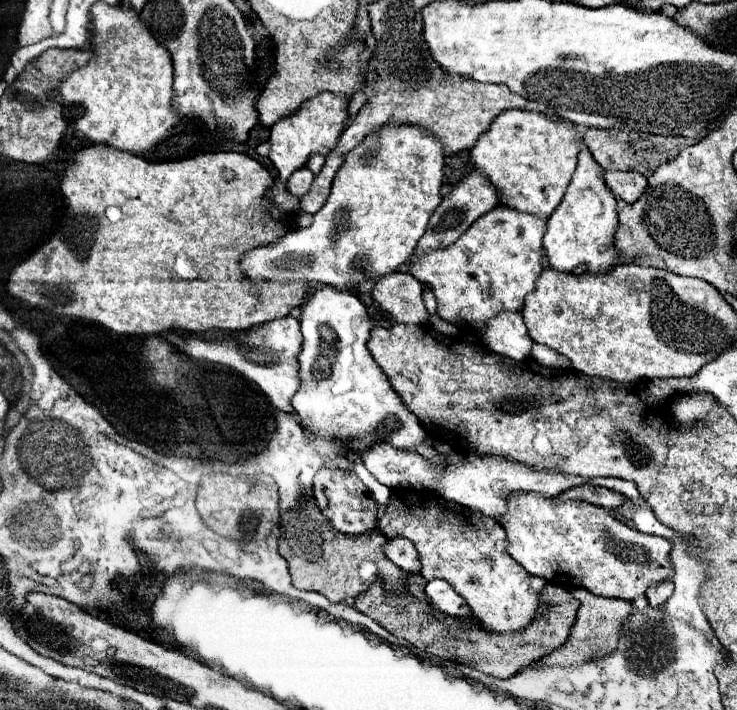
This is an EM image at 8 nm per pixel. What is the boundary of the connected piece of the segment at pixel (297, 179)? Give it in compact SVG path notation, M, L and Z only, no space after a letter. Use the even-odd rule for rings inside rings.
M308 168L296 170L292 178L288 178L288 192L294 196L304 196L310 190L312 180L314 180L314 174Z

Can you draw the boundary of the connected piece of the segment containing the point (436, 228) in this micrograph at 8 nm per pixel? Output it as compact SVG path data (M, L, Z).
M480 170L468 172L460 182L456 182L452 186L450 194L446 198L442 198L440 206L436 208L436 212L432 214L432 218L428 222L428 230L426 230L424 238L420 238L420 246L416 248L416 254L412 256L412 260L420 258L428 250L438 250L438 248L446 248L446 246L454 244L480 216L484 216L486 212L490 212L496 206L498 206L498 192L494 190L492 182L488 178L484 178L484 172L480 172Z

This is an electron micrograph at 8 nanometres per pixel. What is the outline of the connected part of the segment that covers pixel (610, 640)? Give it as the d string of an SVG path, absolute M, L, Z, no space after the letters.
M572 588L572 594L580 600L580 608L576 614L576 622L570 630L570 638L564 646L560 646L558 650L554 650L546 658L542 658L544 666L552 666L552 664L572 666L572 664L580 664L580 662L590 660L590 658L600 658L604 654L610 654L618 644L618 630L622 626L622 620L632 610L632 604L626 600L602 598L602 596L596 596L584 588Z

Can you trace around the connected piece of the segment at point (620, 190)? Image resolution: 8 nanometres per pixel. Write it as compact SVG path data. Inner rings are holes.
M604 172L604 182L614 192L616 198L624 200L626 204L632 204L640 198L640 194L646 188L646 176L638 172Z

